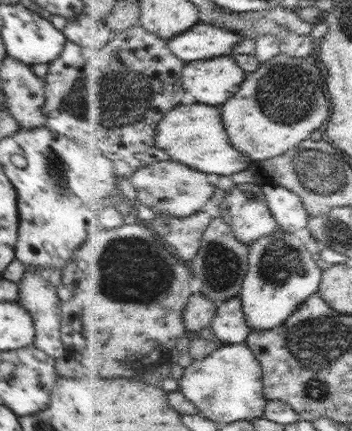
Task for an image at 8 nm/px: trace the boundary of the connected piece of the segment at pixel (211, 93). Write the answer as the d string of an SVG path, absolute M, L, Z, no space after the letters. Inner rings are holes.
M234 55L188 63L184 82L196 102L226 104L242 89L251 71L241 68Z

